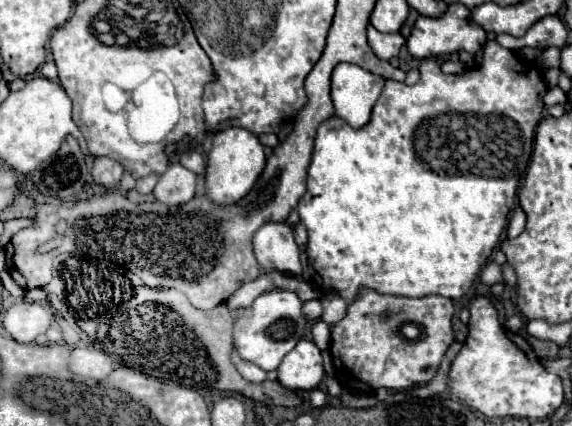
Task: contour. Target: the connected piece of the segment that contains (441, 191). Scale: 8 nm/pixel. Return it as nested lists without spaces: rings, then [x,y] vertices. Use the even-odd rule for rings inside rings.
[[[493,40],[493,42],[487,42],[483,64],[475,70],[465,70],[463,74],[443,74],[441,68],[433,60],[423,60],[421,78],[417,84],[407,86],[403,82],[387,80],[377,104],[373,106],[369,124],[359,130],[353,130],[347,122],[343,122],[337,116],[325,120],[319,126],[317,136],[315,136],[313,160],[307,172],[307,192],[297,204],[301,222],[307,226],[307,232],[309,232],[309,244],[307,244],[309,268],[313,268],[313,272],[321,280],[321,286],[337,290],[347,302],[355,300],[359,286],[369,286],[385,294],[411,296],[411,298],[421,298],[427,294],[443,294],[447,298],[461,298],[473,286],[481,268],[487,264],[507,224],[509,210],[515,206],[517,186],[519,186],[521,176],[527,170],[527,164],[533,152],[535,126],[543,116],[545,90],[547,90],[547,84],[543,82],[541,74],[533,66],[523,64],[521,60],[515,58],[511,50],[501,48]]]

